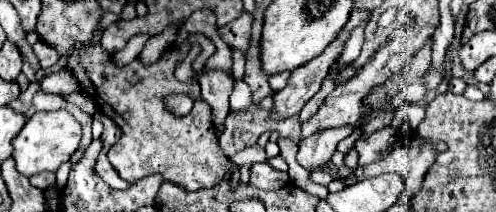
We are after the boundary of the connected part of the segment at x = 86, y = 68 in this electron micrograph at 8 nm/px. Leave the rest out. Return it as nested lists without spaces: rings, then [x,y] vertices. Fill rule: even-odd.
[[[97,44],[93,48],[85,48],[83,52],[73,52],[73,56],[67,62],[67,68],[73,70],[75,78],[79,80],[81,90],[87,96],[91,96],[97,102],[97,106],[103,110],[103,114],[107,114],[121,128],[123,136],[109,150],[109,162],[119,172],[119,176],[127,182],[137,182],[137,180],[157,172],[165,180],[171,180],[187,190],[201,190],[201,188],[211,188],[213,184],[221,184],[221,180],[231,180],[233,174],[239,172],[239,166],[235,162],[231,162],[217,144],[215,126],[211,122],[211,108],[201,98],[199,84],[197,82],[177,82],[177,78],[175,78],[175,68],[187,54],[189,54],[189,50],[185,50],[185,46],[183,46],[183,48],[173,48],[173,50],[165,52],[165,56],[153,66],[143,66],[137,60],[131,62],[129,66],[115,66],[111,62],[109,54],[103,52],[101,44]],[[181,92],[189,94],[195,102],[193,110],[187,116],[175,116],[163,104],[165,96],[181,94]]]

